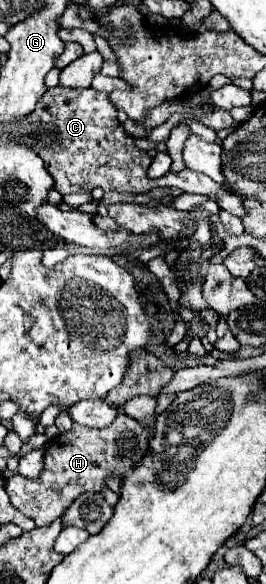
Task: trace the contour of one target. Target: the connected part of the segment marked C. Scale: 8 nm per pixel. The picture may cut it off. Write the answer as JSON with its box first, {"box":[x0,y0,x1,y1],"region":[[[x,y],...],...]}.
{"box":[23,88,247,218],"region":[[[49,88],[47,94],[43,94],[43,98],[39,100],[39,106],[35,106],[35,114],[31,114],[27,122],[23,122],[23,138],[27,138],[33,150],[43,158],[47,172],[55,180],[55,190],[63,196],[75,192],[91,192],[93,188],[101,188],[103,192],[117,190],[143,194],[159,186],[171,186],[191,194],[213,194],[217,196],[221,210],[227,210],[239,218],[247,214],[239,196],[225,192],[215,180],[201,172],[191,172],[189,168],[185,168],[175,174],[169,172],[159,180],[149,180],[147,170],[152,157],[147,151],[139,150],[133,138],[123,130],[121,122],[117,120],[117,108],[105,92],[97,92],[93,88]]]}

